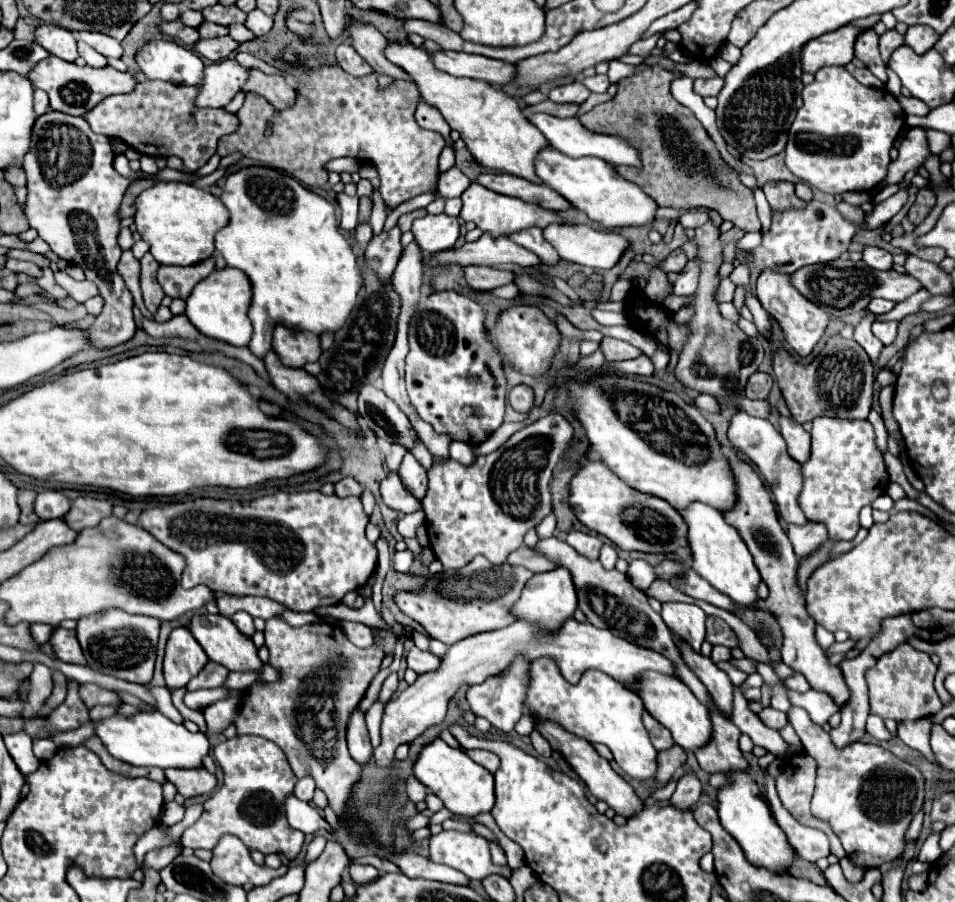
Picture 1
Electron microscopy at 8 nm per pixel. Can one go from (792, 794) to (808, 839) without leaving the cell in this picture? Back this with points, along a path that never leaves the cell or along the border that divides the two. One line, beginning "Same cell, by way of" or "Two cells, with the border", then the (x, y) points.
Two cells, with the border (775, 781), (775, 787), (778, 796), (782, 801), (783, 807), (800, 824), (822, 831), (828, 837), (831, 853)

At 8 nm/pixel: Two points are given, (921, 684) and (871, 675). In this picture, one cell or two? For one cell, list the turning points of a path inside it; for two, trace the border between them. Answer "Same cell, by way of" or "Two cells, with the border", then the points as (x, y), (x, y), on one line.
Same cell, by way of (914, 701)

